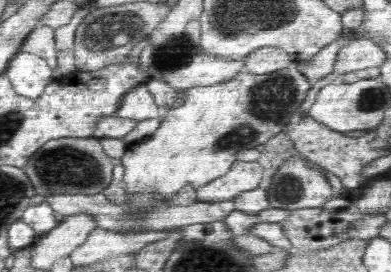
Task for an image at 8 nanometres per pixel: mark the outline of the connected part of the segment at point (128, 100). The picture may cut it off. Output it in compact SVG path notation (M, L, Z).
M147 82L132 88L123 97L115 115L134 121L141 121L147 118L159 118L159 106L155 103L153 95L149 93Z

